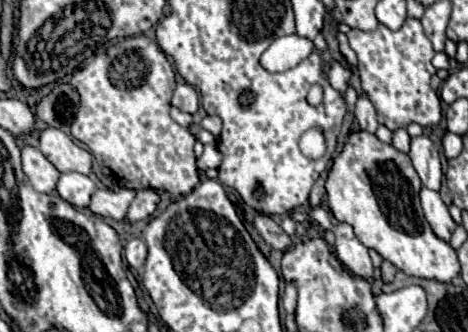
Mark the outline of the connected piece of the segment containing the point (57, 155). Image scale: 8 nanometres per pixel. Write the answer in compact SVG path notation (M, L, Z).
M47 127L41 133L39 149L61 173L69 171L77 171L83 175L91 173L91 161L93 161L91 153L79 147L67 133L55 127Z

